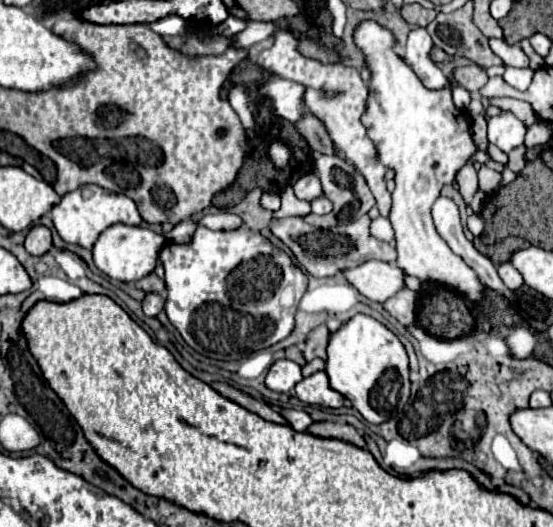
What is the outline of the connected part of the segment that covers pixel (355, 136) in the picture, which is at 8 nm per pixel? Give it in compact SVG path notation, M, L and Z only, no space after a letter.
M277 30L273 40L275 40L273 46L263 50L257 56L257 66L279 76L279 78L293 80L305 88L305 94L303 94L305 108L311 110L311 114L317 116L325 124L335 146L365 176L365 180L375 196L381 216L389 216L391 194L387 192L385 180L383 180L387 168L379 166L379 158L375 158L375 146L367 138L365 126L359 122L359 118L363 114L363 106L367 106L367 84L361 80L359 70L343 66L343 64L323 64L319 60L305 58L303 54L297 52L297 38L289 30Z

